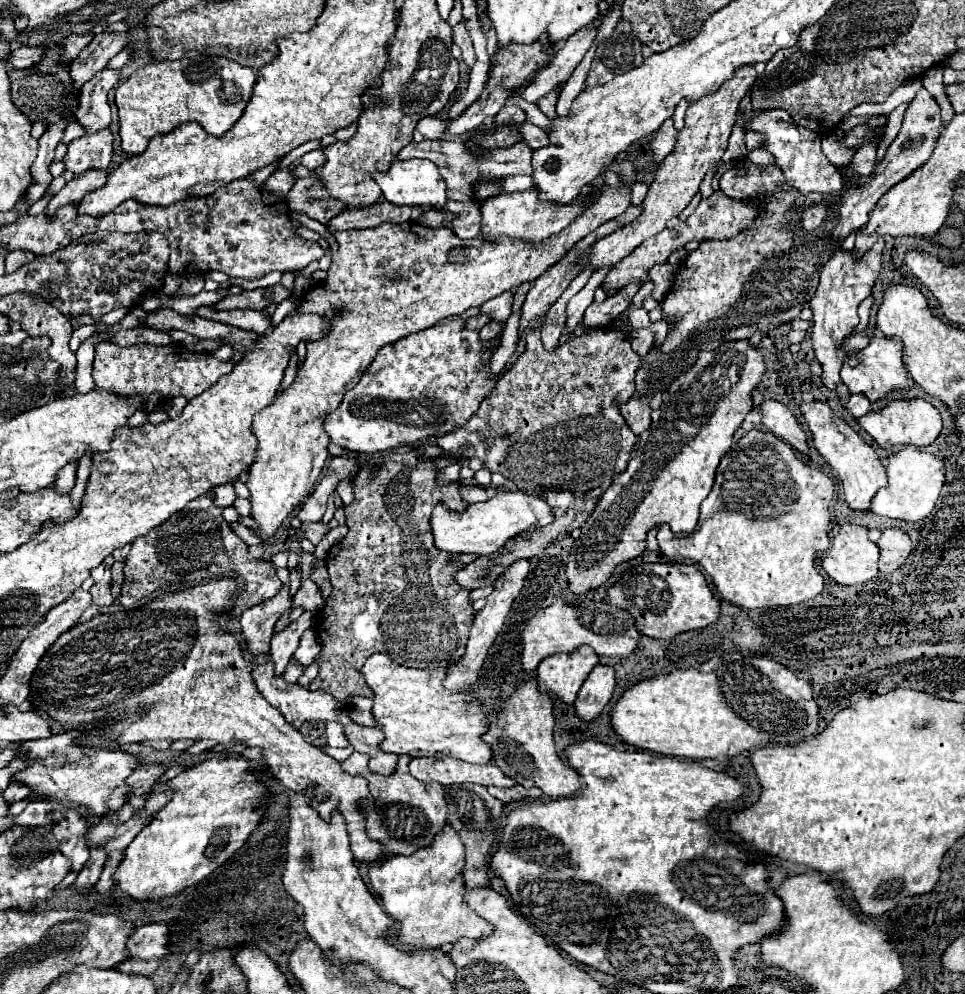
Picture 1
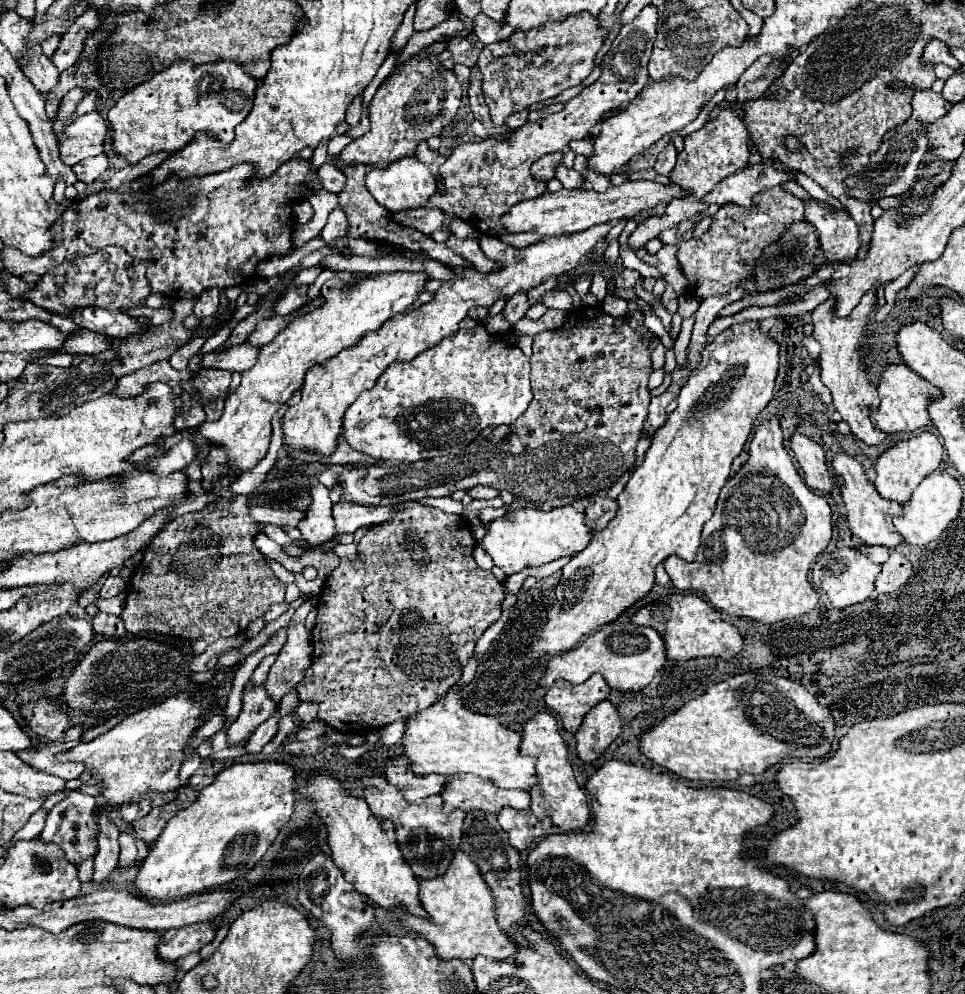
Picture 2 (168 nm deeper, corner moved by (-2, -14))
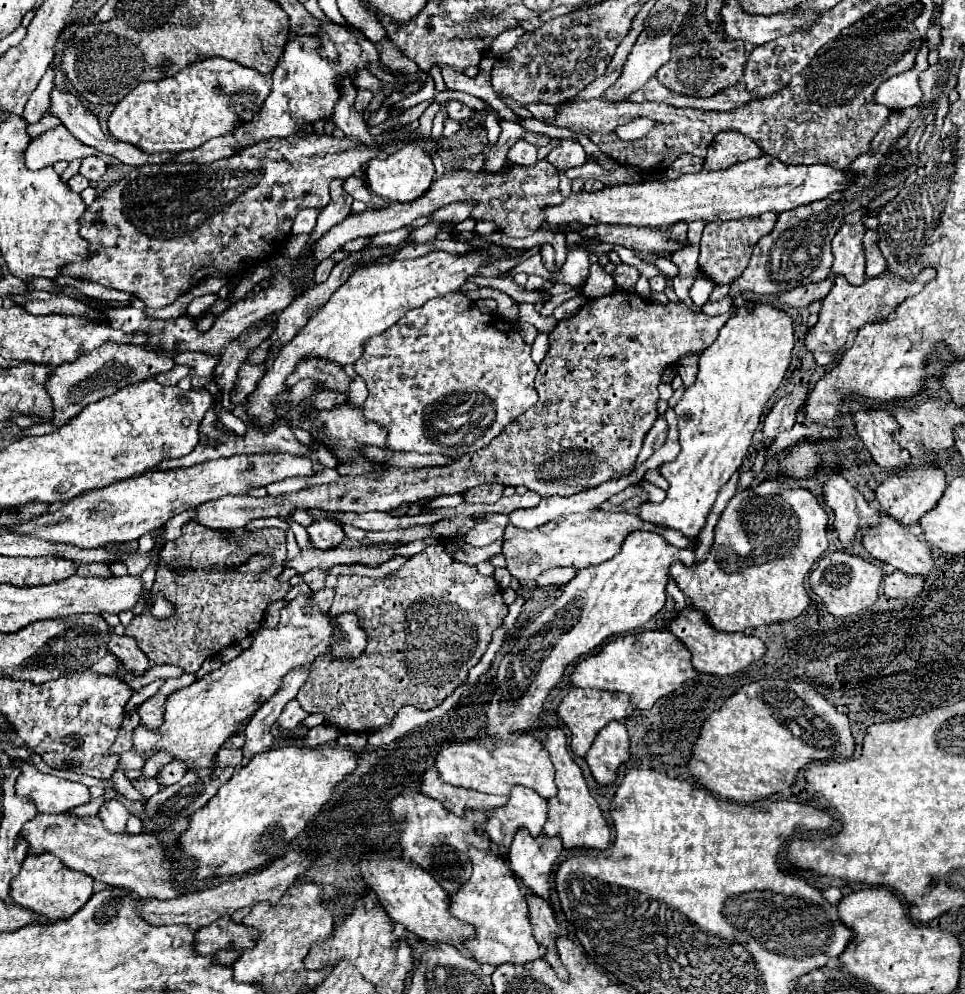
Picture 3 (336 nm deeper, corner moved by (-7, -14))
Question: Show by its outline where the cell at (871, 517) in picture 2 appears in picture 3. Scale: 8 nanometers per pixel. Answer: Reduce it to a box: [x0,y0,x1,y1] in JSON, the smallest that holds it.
[861,515,935,579]

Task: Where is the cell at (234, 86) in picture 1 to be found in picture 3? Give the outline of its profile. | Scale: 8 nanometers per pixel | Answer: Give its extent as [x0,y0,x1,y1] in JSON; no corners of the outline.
[109,57,271,153]

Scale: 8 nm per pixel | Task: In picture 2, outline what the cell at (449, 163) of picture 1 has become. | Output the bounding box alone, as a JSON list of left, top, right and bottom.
[530,151,562,181]

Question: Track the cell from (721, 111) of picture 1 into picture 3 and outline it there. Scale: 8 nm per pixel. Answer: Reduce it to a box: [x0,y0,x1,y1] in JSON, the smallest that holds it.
[705,131,763,171]

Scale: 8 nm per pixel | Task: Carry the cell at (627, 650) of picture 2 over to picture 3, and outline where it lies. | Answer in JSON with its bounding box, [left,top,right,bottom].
[571,631,699,709]

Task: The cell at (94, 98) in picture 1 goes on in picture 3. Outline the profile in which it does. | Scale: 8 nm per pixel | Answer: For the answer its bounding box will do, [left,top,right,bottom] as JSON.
[23,125,95,171]

